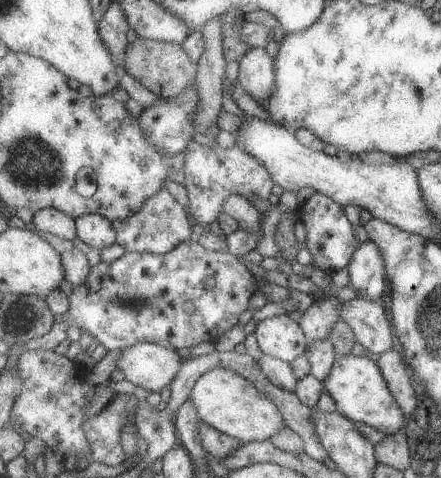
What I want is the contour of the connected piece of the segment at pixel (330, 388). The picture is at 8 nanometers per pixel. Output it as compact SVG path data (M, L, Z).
M372 355L341 356L325 379L324 390L334 399L337 410L354 422L374 426L388 435L405 428L406 412L393 396L379 362Z

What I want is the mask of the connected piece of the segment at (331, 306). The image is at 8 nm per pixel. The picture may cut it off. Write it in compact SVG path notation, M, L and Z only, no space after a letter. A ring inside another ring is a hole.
M335 298L323 299L313 302L302 314L300 325L308 335L309 344L319 339L326 339L333 328L333 324L340 318L340 303Z

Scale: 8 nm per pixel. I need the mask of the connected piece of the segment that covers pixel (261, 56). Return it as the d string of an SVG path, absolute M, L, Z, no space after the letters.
M252 47L239 61L240 81L245 92L259 104L272 99L276 87L275 60L265 47Z

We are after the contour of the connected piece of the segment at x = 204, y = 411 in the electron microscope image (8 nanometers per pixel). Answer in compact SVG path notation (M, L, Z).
M218 368L201 375L193 387L191 398L201 419L242 443L262 443L272 439L287 426L277 404L233 369Z

